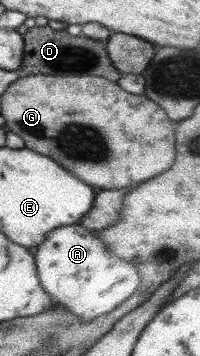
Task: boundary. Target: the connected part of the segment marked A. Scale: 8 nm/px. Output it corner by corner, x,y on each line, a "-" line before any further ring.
77,224
63,226
45,235
34,255
41,288
58,306
74,314
79,322
89,322
111,312
139,286
139,276
133,263
111,254
99,239
97,231

